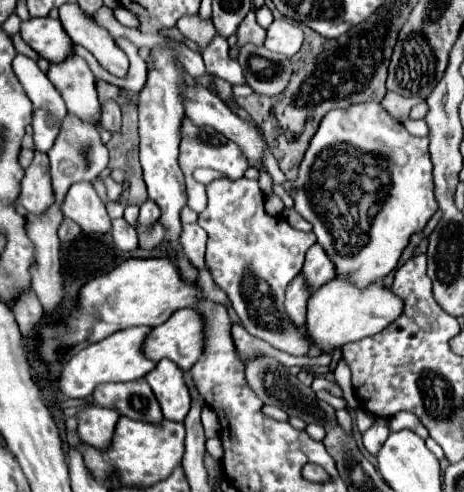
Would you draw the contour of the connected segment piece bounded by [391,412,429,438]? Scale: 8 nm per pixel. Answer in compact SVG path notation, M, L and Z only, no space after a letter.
M399 412L399 414L395 414L395 416L391 418L391 430L393 430L393 432L403 430L403 428L413 430L413 432L419 434L421 438L427 438L427 436L429 436L427 428L423 426L423 422L421 422L413 412Z

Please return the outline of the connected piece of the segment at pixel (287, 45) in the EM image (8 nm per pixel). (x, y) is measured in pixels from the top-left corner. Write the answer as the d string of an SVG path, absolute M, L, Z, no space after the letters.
M273 20L271 26L267 28L267 38L265 38L265 48L293 56L299 52L303 44L303 32L299 30L297 24L289 20Z

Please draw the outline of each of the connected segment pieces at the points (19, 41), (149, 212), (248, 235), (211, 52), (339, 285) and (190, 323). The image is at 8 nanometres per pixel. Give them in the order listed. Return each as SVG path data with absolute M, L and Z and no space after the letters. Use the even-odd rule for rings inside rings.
M19 32L13 35L13 45L17 53L21 53L37 61L38 54L22 39Z
M147 200L143 206L141 206L141 214L139 214L139 232L149 228L151 224L157 222L157 216L159 216L159 206L153 202L153 200Z
M221 177L213 180L211 184L207 184L207 196L209 196L209 204L199 214L199 226L209 234L205 264L213 276L215 284L227 292L231 304L233 304L233 310L237 312L239 320L245 324L245 328L253 336L257 336L257 338L269 342L271 346L285 350L293 356L307 354L307 348L309 348L307 338L303 338L301 332L297 332L297 328L283 328L287 322L285 310L283 310L283 296L285 296L287 284L301 272L307 250L315 244L313 232L299 232L299 230L291 228L285 218L269 216L263 208L265 194L261 192L257 180L243 177L235 182L235 180ZM259 282L265 282L269 286L269 292L257 292Z
M215 34L213 40L203 50L203 60L205 60L207 74L219 76L233 86L235 84L245 84L245 76L243 76L243 70L241 70L239 62L229 60L227 52L229 52L227 38L223 38L221 34Z
M337 276L329 280L329 284L321 286L315 294L311 294L307 304L307 322L305 330L309 340L321 350L321 352L335 352L343 344L361 340L365 336L381 332L385 326L389 326L399 314L401 314L401 298L393 296L389 288L385 288L381 282L371 284L365 290L353 288L349 280Z
M193 308L177 310L167 322L155 326L147 334L143 342L143 354L153 362L169 358L183 372L189 372L203 354L201 316Z

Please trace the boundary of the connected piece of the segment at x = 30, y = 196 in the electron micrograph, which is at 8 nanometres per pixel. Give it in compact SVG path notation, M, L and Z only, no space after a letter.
M37 152L31 166L25 170L21 180L21 194L17 202L33 214L41 214L53 204L53 188L49 178L49 158L47 154Z

